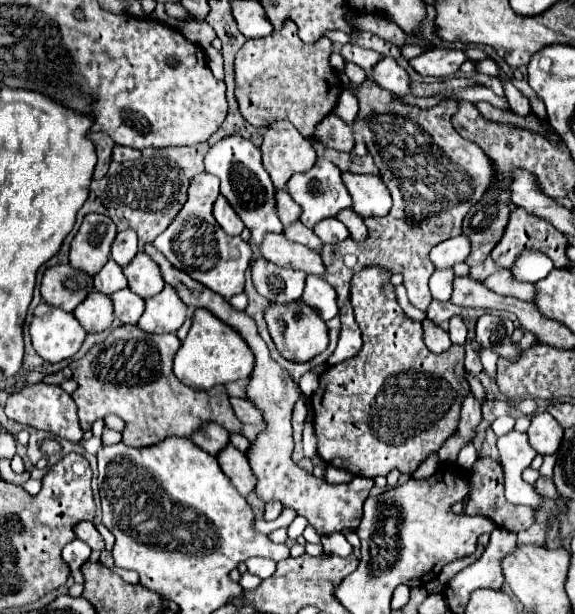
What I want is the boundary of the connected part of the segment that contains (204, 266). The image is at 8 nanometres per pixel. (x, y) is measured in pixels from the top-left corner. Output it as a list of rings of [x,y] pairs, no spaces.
[[[196,175],[188,189],[186,205],[182,207],[174,223],[156,237],[154,247],[158,247],[158,251],[162,251],[174,267],[186,271],[192,279],[216,291],[224,299],[230,299],[232,295],[244,291],[244,271],[252,261],[252,251],[246,241],[242,241],[240,237],[230,237],[222,231],[222,227],[218,227],[212,215],[212,205],[218,195],[218,179],[214,175]]]

